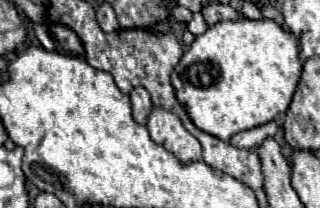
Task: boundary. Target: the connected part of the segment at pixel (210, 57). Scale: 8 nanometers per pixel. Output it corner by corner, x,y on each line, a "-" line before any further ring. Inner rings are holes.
274,20
218,22
196,36
172,72
178,102
196,128
220,140
276,120
290,106
300,80
298,38

